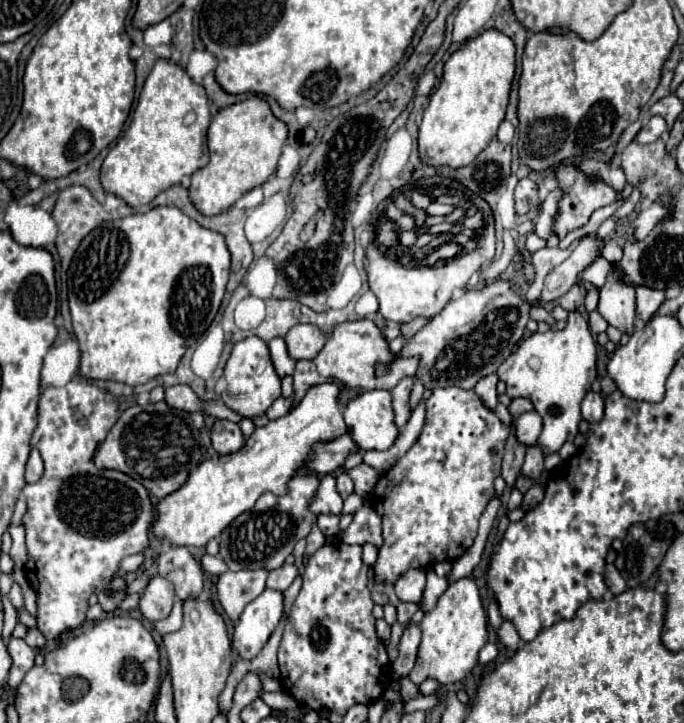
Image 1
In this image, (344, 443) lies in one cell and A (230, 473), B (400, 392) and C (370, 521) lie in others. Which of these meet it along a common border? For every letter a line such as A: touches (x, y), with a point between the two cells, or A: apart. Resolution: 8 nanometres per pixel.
A: touches (322, 442)
B: apart
C: apart

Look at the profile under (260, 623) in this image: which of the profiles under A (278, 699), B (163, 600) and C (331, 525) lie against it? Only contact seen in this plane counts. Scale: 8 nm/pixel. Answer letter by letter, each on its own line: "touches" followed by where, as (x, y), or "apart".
A: apart
B: apart
C: apart

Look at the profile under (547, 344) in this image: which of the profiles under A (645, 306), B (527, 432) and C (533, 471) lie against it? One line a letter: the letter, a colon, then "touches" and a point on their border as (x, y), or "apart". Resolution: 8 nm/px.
A: apart
B: touches (542, 424)
C: touches (540, 449)

